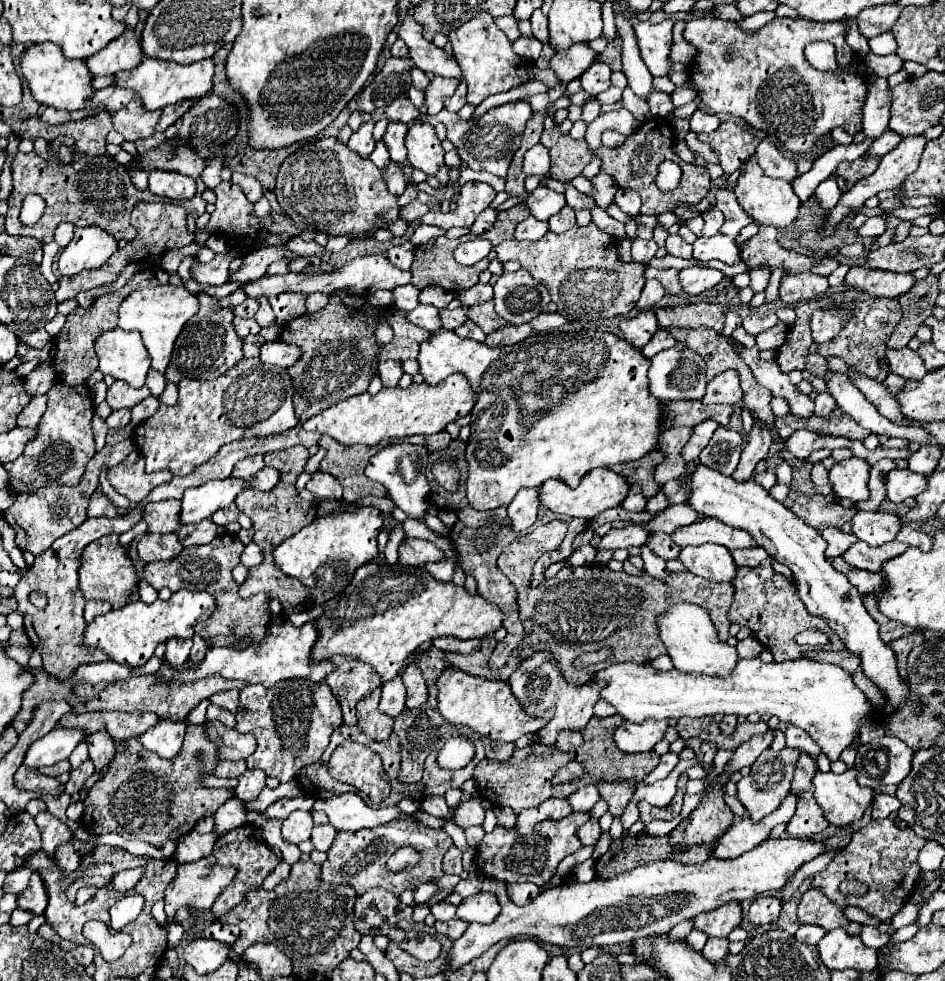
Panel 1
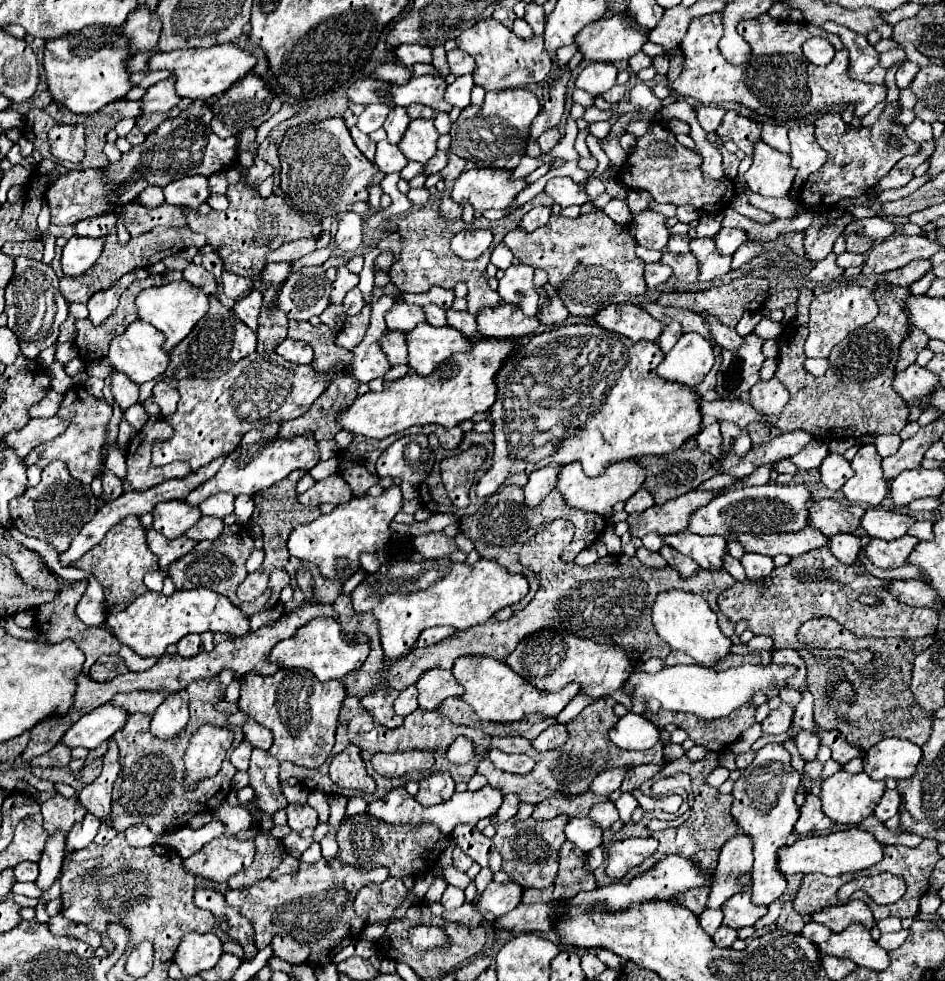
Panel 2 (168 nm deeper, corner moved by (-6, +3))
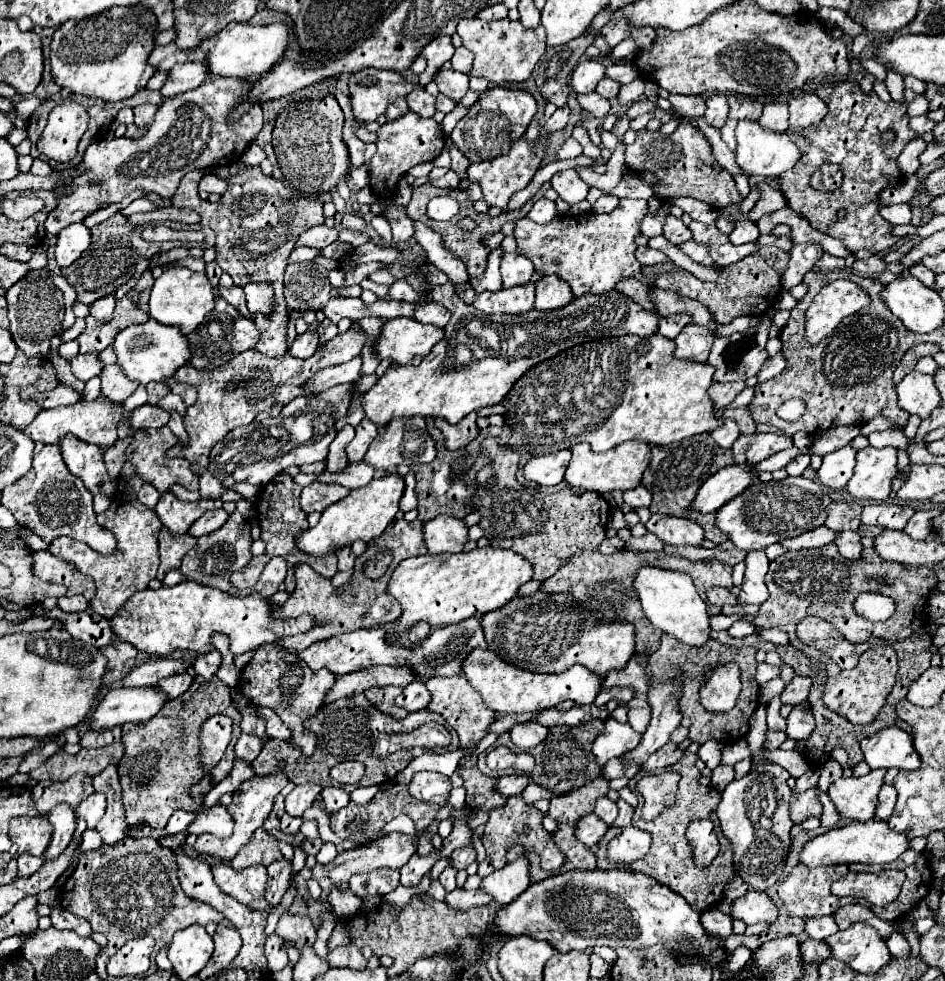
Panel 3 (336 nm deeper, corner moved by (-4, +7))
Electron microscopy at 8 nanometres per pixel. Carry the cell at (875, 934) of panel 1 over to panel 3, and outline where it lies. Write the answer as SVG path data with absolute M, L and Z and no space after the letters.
M894 932L886 940L886 946L888 946L892 956L906 956L906 954L910 954L910 944L908 944L908 940L900 932Z

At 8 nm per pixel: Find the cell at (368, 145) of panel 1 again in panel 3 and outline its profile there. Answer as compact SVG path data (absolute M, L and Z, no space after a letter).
M348 122L344 126L344 142L348 146L350 164L358 168L364 164L364 142L354 134L354 128L356 128L356 122Z

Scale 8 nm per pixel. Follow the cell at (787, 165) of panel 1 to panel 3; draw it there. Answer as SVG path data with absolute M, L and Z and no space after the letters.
M766 102L764 112L762 112L758 122L766 130L786 132L786 128L788 128L788 104L784 104L784 102Z

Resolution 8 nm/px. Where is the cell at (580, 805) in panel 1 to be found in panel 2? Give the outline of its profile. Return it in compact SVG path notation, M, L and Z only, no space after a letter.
M626 768L624 770L606 770L606 772L600 772L594 778L594 782L590 784L590 792L596 794L596 796L608 796L616 788L620 788L620 784L624 780L624 774L626 774Z

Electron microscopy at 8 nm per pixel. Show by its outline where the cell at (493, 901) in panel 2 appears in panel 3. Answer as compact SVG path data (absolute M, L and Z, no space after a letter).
M526 854L518 856L516 862L506 864L502 870L494 870L482 880L482 890L492 894L502 906L516 900L530 886L530 860Z

